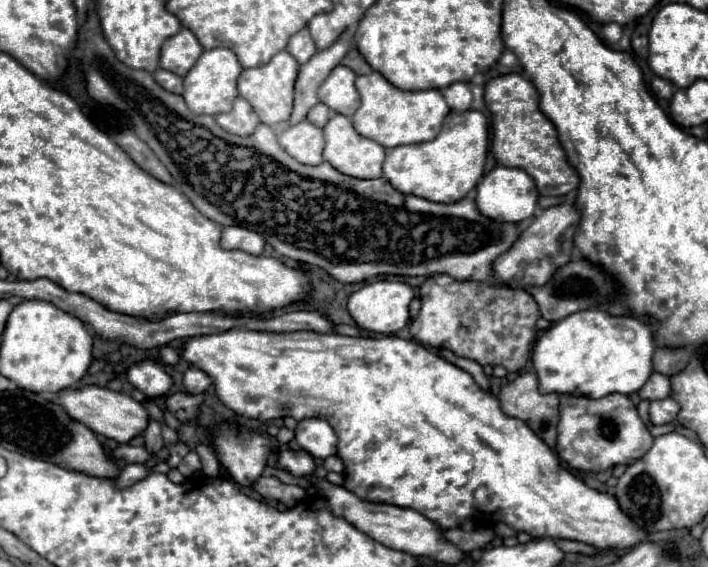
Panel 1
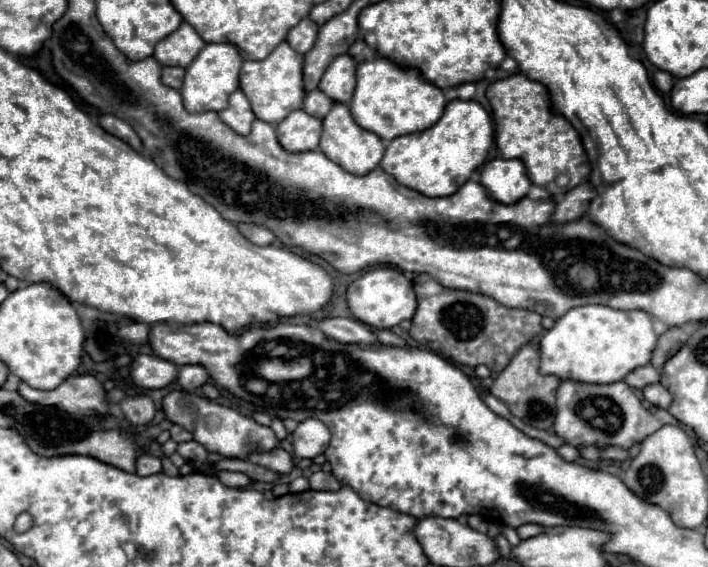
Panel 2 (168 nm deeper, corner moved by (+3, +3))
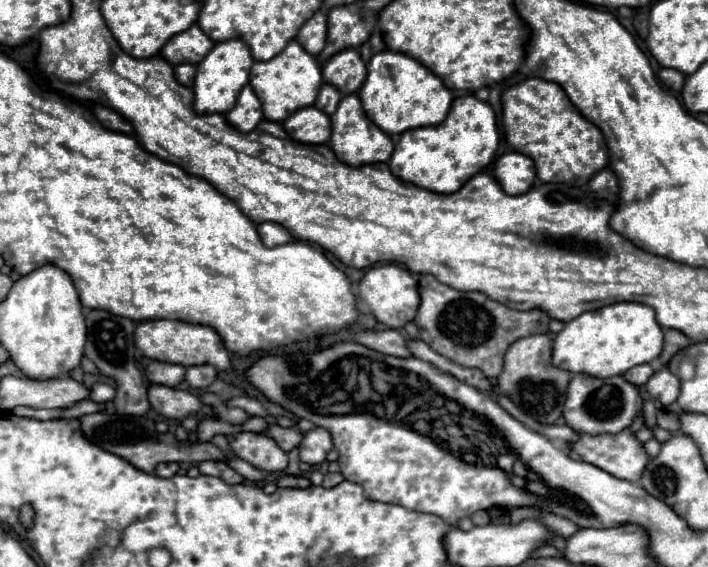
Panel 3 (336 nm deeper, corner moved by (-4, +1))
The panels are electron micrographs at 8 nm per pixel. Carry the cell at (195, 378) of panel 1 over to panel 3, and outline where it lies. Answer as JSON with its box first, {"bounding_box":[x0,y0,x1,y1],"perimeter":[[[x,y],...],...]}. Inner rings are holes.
{"bounding_box":[186,365,216,389],"perimeter":[[[194,365],[186,369],[186,381],[194,389],[206,389],[216,379],[216,369],[212,365]]]}

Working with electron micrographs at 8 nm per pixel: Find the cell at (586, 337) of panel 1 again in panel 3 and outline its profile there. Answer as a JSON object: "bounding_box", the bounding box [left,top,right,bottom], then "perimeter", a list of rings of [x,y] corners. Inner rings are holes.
{"bounding_box":[552,303,664,379],"perimeter":[[[612,303],[568,321],[554,339],[552,363],[570,373],[588,373],[606,379],[624,375],[634,365],[656,359],[662,351],[662,339],[664,333],[656,323],[652,307],[642,303]]]}

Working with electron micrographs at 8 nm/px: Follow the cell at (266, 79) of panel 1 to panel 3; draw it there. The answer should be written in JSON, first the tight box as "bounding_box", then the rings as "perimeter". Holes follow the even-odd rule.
{"bounding_box":[250,41,322,123],"perimeter":[[[290,41],[286,49],[270,61],[254,61],[250,71],[250,85],[262,103],[264,117],[282,123],[288,119],[288,115],[292,115],[292,111],[314,105],[316,95],[322,87],[322,67],[314,55],[300,47],[298,41]]]}

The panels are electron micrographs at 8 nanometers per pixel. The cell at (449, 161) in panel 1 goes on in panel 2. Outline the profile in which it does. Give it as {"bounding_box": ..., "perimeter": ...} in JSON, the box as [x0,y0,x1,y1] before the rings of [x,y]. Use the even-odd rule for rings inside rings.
{"bounding_box":[381,101,493,197],"perimeter":[[[451,101],[437,125],[425,133],[393,139],[381,159],[381,169],[395,177],[399,185],[415,189],[427,197],[447,197],[465,185],[473,171],[487,159],[491,143],[493,125],[487,111],[477,101]]]}

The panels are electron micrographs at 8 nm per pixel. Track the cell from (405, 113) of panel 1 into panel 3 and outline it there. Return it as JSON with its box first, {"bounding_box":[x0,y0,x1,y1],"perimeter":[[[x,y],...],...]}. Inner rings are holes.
{"bounding_box":[360,49,452,135],"perimeter":[[[386,49],[370,59],[368,77],[360,89],[360,99],[368,117],[382,131],[388,135],[400,135],[412,127],[442,123],[452,103],[452,93],[444,87],[442,79],[432,75],[432,71],[428,71],[422,63],[404,53]]]}

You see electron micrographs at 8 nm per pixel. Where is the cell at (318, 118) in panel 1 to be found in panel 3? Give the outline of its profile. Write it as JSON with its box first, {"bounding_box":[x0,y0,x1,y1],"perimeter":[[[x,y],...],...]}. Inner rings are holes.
{"bounding_box":[316,83,340,115],"perimeter":[[[324,83],[322,85],[322,89],[320,89],[320,95],[318,95],[318,99],[316,99],[316,107],[320,107],[320,111],[324,111],[324,113],[328,113],[328,115],[332,115],[334,111],[336,111],[336,107],[338,107],[338,101],[340,101],[340,91],[336,89],[336,87],[332,87],[332,85],[328,85],[328,83]]]}

